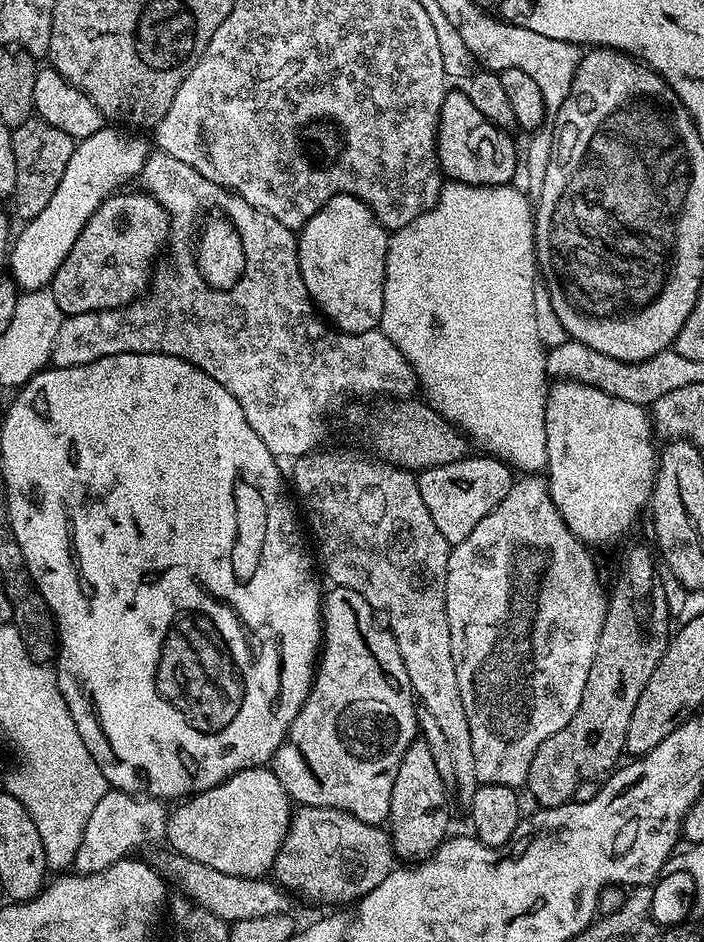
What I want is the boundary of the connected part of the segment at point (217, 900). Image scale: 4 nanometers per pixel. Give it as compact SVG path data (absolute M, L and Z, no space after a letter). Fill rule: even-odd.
M171 850L156 852L150 857L150 864L163 876L169 885L177 884L184 891L183 895L199 908L205 908L210 914L222 918L226 922L245 920L246 918L266 918L270 914L288 914L293 910L293 897L281 888L272 878L242 878L234 874L222 874L222 870L213 870L210 866L202 866L202 862L194 862L194 858L186 858Z

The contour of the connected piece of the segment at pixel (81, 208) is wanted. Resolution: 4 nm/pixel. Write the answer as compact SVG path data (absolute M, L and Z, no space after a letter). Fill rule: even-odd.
M105 126L77 143L74 154L70 154L66 174L62 174L62 182L58 182L58 190L54 190L49 204L38 218L23 225L17 240L15 237L11 241L10 276L16 281L17 289L31 290L51 285L58 266L62 266L62 258L70 254L70 246L74 246L78 234L82 234L82 226L86 226L94 210L121 187L119 184L123 180L139 177L144 169L150 155L150 140L144 136L147 135L137 134L124 126Z

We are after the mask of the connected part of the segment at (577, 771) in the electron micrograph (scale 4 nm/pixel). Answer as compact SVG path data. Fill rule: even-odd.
M636 544L624 552L620 560L620 577L616 585L610 588L604 610L604 625L598 638L598 650L590 666L590 678L586 678L586 690L582 694L582 702L578 702L578 710L574 710L574 718L558 730L558 734L550 734L542 746L534 754L534 762L530 762L530 774L526 791L537 800L540 808L553 808L559 804L567 804L572 799L572 792L580 783L595 781L596 776L603 777L617 767L620 752L625 751L626 730L630 726L630 714L634 714L634 706L638 706L638 698L650 682L650 674L658 666L662 654L668 649L670 627L668 628L668 596L656 577L656 564L652 561L654 552L644 544Z

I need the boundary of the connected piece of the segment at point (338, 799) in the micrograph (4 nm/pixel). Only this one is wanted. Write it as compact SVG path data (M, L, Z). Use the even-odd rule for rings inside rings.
M335 586L329 587L329 589L329 592L327 589L322 596L322 651L319 653L318 663L314 669L312 689L308 691L308 697L302 710L298 710L294 722L288 727L284 741L280 743L278 750L273 754L270 767L278 778L278 782L282 782L289 797L297 805L342 810L346 814L358 818L358 822L383 825L390 814L390 794L394 794L394 778L398 778L398 766L402 766L402 754L406 754L406 750L418 736L418 704L414 699L410 678L406 674L406 666L402 662L402 654L398 654L396 639L393 638L387 627L381 626L381 623L379 626L376 622L378 616L370 606L370 602L366 602L366 598L362 598L362 594L358 594L358 590Z

